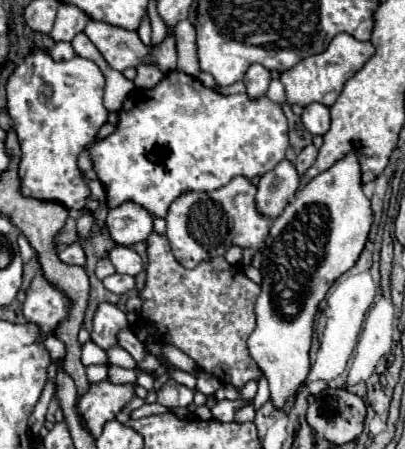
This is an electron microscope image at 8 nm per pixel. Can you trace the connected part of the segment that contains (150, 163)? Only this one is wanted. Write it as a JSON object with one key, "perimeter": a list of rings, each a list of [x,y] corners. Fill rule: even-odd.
{"perimeter":[[[172,70],[170,74],[166,74],[154,88],[148,90],[132,90],[126,98],[126,102],[122,104],[122,108],[118,110],[118,124],[116,130],[106,136],[104,140],[98,140],[90,146],[90,158],[92,158],[92,170],[96,172],[98,180],[102,182],[104,190],[106,190],[106,204],[108,208],[116,208],[124,202],[134,202],[142,208],[146,208],[150,212],[150,216],[154,218],[166,218],[168,206],[182,194],[196,190],[196,192],[212,192],[218,190],[222,186],[226,186],[232,178],[236,176],[244,176],[244,178],[254,178],[254,176],[262,176],[264,172],[270,172],[278,162],[284,160],[288,148],[288,124],[286,124],[286,116],[280,108],[280,104],[274,104],[270,98],[260,98],[260,100],[250,100],[246,94],[234,94],[234,96],[222,96],[210,88],[206,88],[198,78],[192,78],[180,70]]]}

